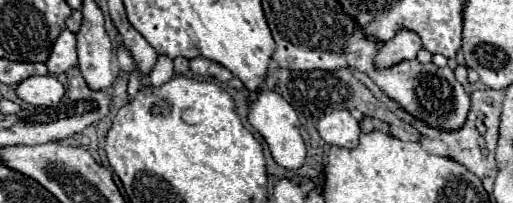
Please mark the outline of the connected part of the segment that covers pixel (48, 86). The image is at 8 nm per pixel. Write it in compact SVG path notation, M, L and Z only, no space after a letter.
M34 75L34 77L28 77L26 81L18 83L16 93L22 101L26 101L30 105L52 107L52 105L60 103L60 99L64 97L64 87L52 75L46 75L46 77Z

